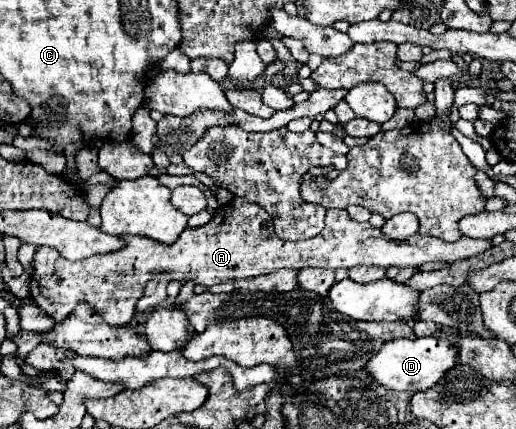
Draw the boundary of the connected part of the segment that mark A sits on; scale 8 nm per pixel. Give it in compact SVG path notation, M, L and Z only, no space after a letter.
M235 197L227 209L219 209L211 223L197 229L185 229L179 239L171 245L153 241L141 235L125 235L127 245L119 251L95 255L83 261L67 261L57 249L39 247L33 261L33 303L57 323L65 321L77 303L89 303L95 307L109 325L127 325L133 319L135 305L141 299L145 285L157 273L171 273L173 279L195 281L203 287L215 283L251 279L259 275L269 275L277 269L303 269L303 267L323 267L339 269L353 265L377 265L377 267L419 267L429 261L455 263L461 259L475 257L487 251L493 243L491 239L471 239L461 237L455 243L445 243L437 237L419 235L405 241L387 239L381 229L371 227L371 223L355 223L347 211L331 209L327 211L325 229L305 241L281 241L273 231L271 215L263 207L253 205L241 197Z

